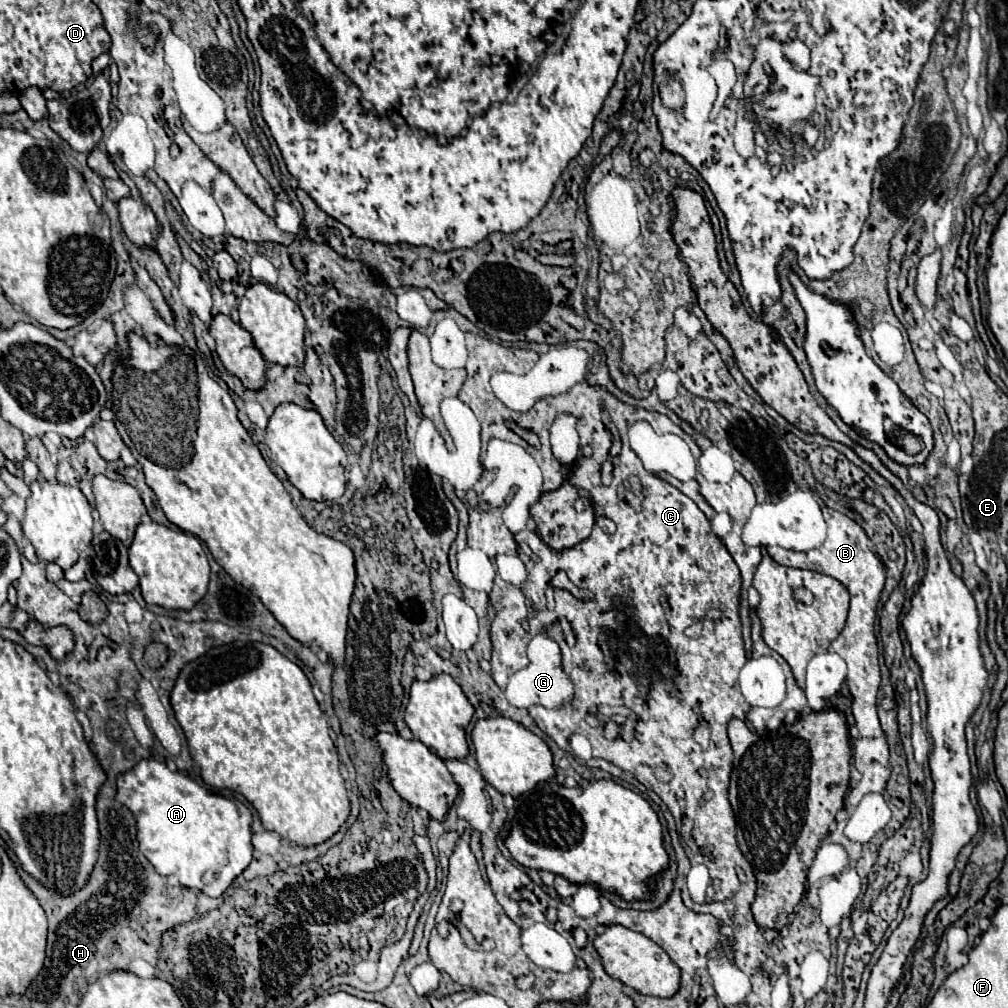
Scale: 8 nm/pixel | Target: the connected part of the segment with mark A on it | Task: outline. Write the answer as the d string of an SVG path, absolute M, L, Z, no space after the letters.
M141 760L133 770L121 774L117 778L115 800L123 802L137 818L139 850L143 852L143 856L155 866L161 876L175 876L185 888L195 888L211 898L219 898L253 862L253 816L249 808L243 802L209 792L205 786L197 784L181 772L171 772L165 762Z

